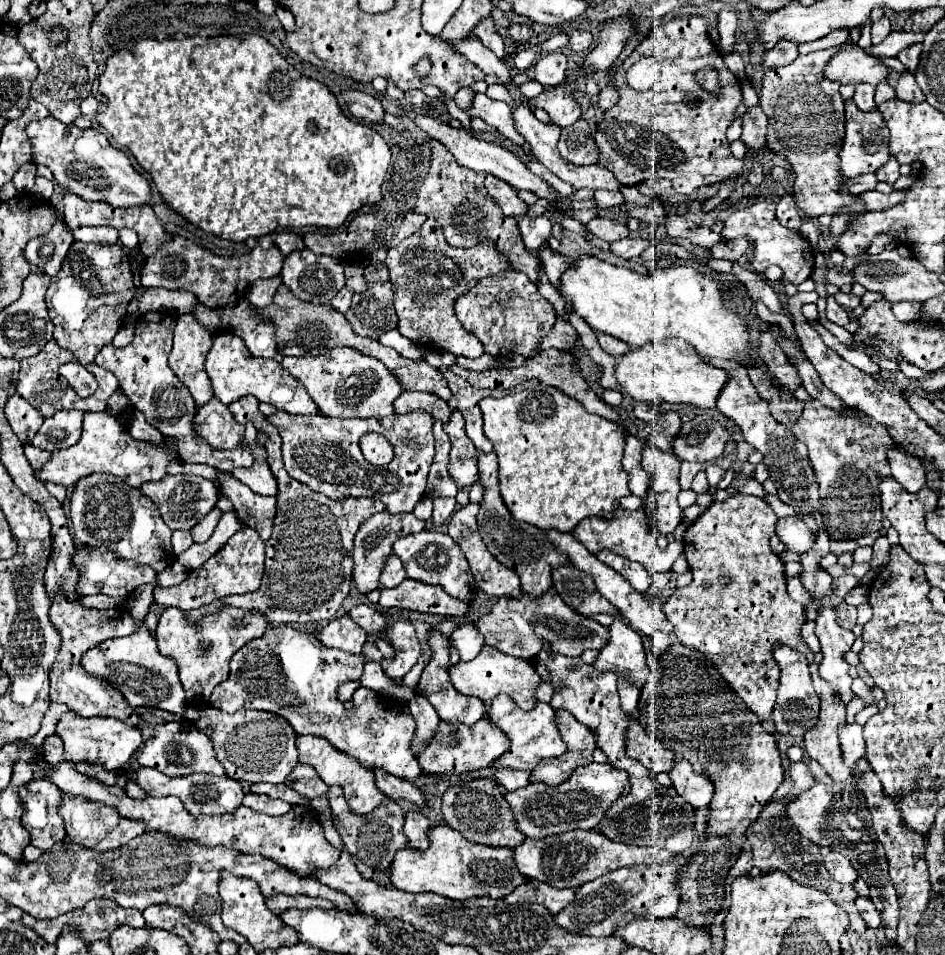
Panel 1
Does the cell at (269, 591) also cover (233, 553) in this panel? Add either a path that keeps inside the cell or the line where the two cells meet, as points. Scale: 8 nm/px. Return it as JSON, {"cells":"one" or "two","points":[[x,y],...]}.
{"cells":"two","points":[[185,612],[200,609],[216,600],[223,600],[228,596],[242,595],[259,589],[264,575],[266,542]]}

